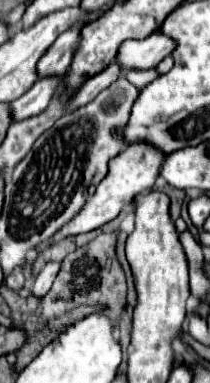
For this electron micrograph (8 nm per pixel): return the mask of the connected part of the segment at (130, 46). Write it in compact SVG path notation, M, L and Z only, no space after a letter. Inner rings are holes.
M156 30L150 36L142 40L128 40L120 46L120 62L124 62L124 68L154 68L162 58L172 54L176 48L176 40L166 36L164 32Z

